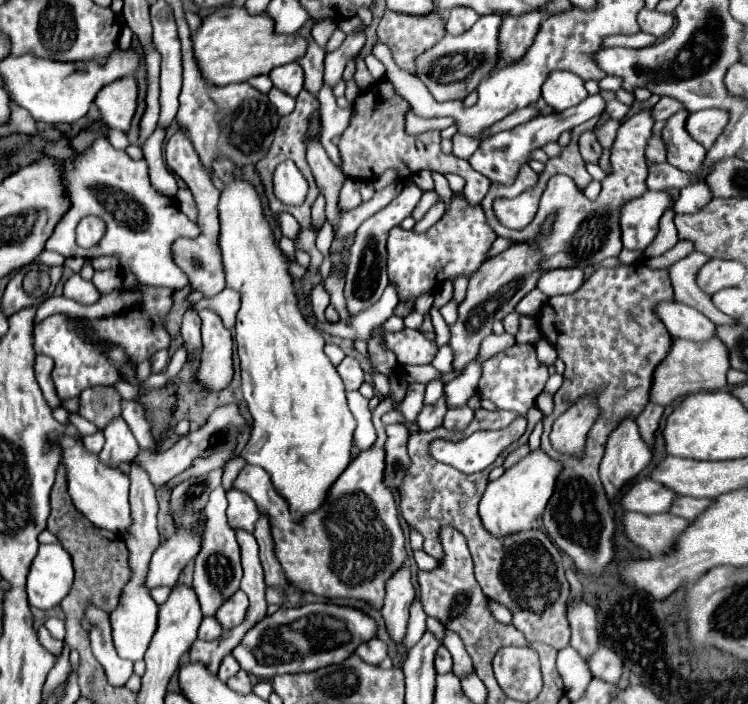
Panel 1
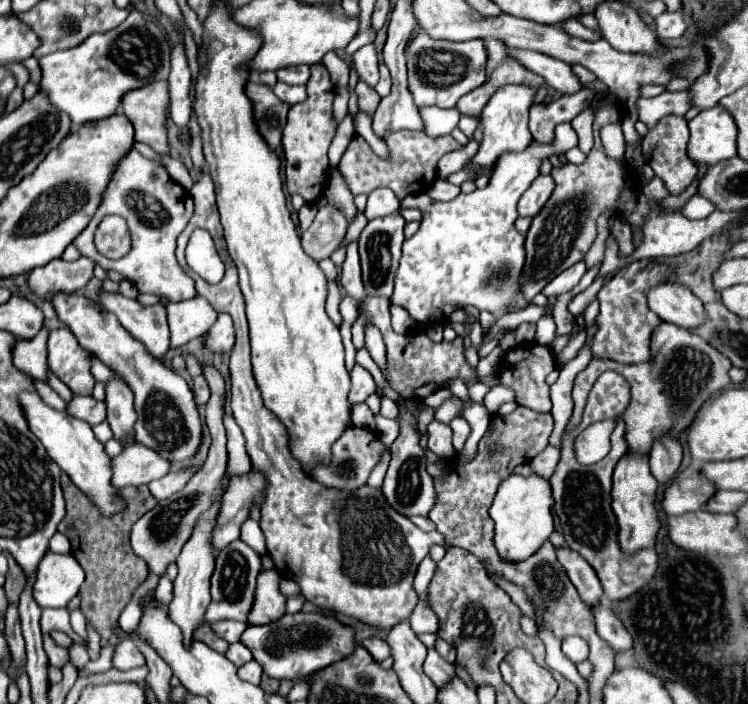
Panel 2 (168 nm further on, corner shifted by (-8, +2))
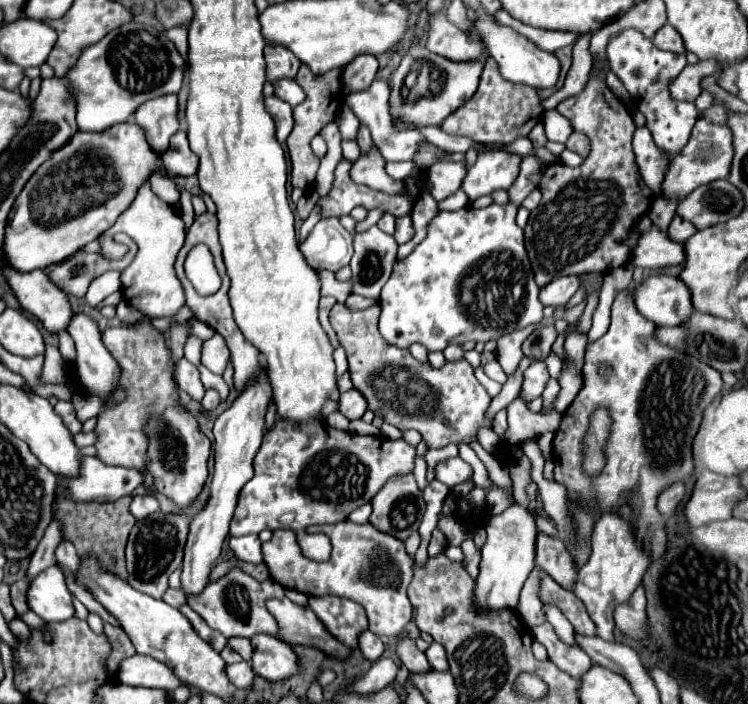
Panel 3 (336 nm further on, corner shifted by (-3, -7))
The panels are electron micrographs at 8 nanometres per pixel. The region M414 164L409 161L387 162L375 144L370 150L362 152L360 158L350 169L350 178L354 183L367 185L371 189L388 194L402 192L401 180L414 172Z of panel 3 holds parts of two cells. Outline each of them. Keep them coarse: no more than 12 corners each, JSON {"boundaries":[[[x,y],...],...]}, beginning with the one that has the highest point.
{"boundaries":[[[372,144],[350,169],[354,183],[384,193],[402,192],[386,173],[379,147]],[[409,161],[386,162],[386,173],[401,181],[414,172]]]}

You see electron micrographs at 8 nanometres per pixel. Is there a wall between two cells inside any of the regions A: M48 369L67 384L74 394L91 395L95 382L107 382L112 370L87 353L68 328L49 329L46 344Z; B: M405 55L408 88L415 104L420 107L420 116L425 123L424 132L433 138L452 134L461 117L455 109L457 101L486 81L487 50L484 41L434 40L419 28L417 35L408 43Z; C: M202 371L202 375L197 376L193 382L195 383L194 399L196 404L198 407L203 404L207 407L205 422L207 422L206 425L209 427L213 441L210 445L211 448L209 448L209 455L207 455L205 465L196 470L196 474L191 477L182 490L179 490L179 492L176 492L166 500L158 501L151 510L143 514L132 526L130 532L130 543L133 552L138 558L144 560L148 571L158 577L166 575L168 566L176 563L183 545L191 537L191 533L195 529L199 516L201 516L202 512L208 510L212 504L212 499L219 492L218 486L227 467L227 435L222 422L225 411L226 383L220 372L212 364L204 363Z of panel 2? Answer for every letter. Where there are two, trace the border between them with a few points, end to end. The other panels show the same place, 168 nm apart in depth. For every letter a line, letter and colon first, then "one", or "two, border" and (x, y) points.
A: two, border (90, 354), (89, 370), (96, 381)
B: two, border (420, 107), (434, 105), (441, 108), (454, 108)
C: two, border (203, 374), (210, 391), (209, 397), (205, 402), (206, 404)

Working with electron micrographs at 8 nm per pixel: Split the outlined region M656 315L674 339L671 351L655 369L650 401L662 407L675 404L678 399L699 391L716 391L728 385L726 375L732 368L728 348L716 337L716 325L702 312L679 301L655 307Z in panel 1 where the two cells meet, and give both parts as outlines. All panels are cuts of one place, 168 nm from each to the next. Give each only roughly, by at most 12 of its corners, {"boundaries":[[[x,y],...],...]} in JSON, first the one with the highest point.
{"boundaries":[[[679,301],[655,307],[673,339],[704,342],[716,325]],[[720,338],[674,339],[655,369],[650,401],[662,407],[728,385]]]}

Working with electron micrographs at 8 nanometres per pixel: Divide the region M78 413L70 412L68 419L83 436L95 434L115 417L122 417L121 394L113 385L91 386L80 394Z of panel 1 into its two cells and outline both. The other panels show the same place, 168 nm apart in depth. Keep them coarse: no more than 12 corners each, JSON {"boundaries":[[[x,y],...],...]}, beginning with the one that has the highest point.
{"boundaries":[[[113,385],[80,394],[78,414],[105,428],[122,417],[121,394]],[[78,413],[68,419],[83,436],[100,432],[95,424]]]}

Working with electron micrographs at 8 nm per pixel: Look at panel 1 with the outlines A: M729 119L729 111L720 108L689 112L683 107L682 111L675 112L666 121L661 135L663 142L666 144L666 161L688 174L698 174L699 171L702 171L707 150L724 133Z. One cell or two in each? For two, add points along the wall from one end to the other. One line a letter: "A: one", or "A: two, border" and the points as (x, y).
A: two, border (690, 112), (686, 118), (686, 130), (706, 150)

